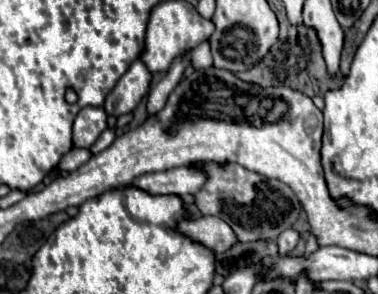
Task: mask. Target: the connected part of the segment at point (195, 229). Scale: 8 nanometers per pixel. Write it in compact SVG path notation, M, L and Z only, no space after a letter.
M196 217L178 221L176 231L214 253L224 253L228 245L236 243L236 235L220 217Z

